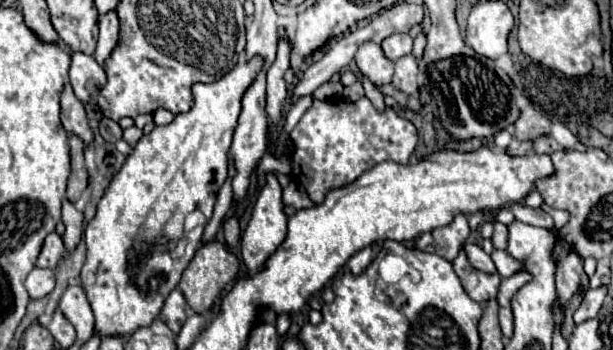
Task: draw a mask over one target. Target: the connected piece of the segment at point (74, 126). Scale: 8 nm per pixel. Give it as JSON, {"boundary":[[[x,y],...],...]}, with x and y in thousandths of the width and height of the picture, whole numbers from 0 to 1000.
{"boundary":[[[111,234],[104,240],[104,263],[101,263],[101,286],[98,286],[98,343],[101,343],[101,360],[111,377],[131,389],[137,400],[137,411],[150,406],[150,371],[140,343],[140,314],[137,314],[134,291],[121,274],[117,246]]]}

